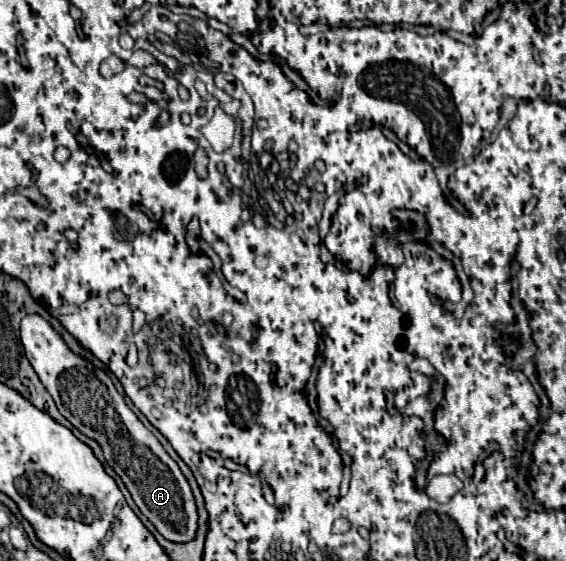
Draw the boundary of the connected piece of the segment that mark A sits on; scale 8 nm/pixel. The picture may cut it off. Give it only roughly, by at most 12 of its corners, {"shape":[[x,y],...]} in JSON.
{"shape":[[38,314],[20,340],[60,414],[102,446],[166,540],[194,540],[188,480],[110,376]]}

